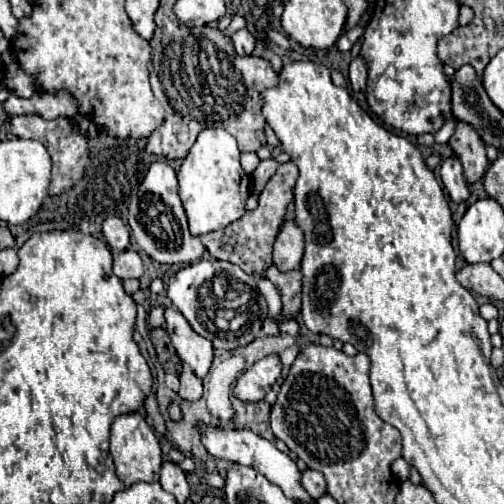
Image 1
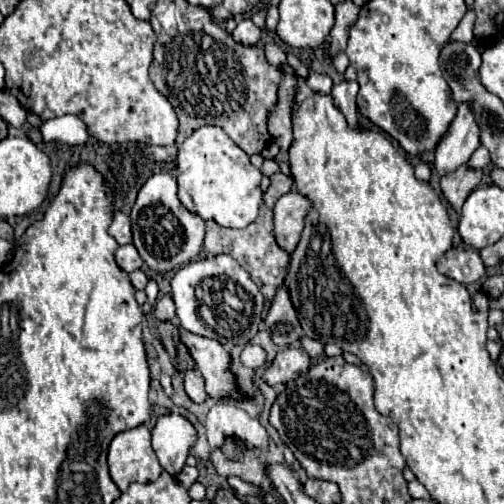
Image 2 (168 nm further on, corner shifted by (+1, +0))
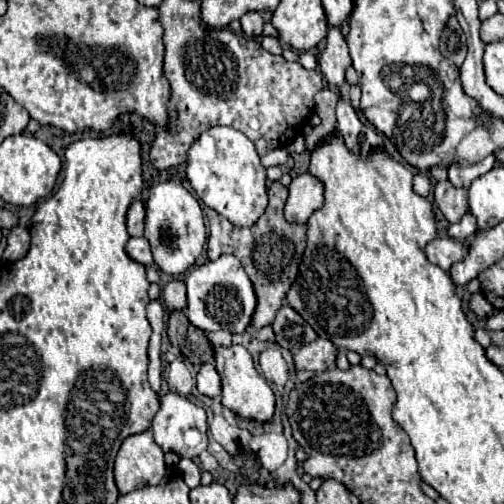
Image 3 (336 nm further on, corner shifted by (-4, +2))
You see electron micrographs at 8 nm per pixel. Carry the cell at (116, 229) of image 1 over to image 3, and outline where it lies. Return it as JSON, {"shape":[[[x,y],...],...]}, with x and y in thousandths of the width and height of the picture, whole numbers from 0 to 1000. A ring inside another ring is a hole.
{"shape":[[[268,397],[252,421],[252,460],[256,468],[284,468],[284,429],[288,413],[284,401]]]}

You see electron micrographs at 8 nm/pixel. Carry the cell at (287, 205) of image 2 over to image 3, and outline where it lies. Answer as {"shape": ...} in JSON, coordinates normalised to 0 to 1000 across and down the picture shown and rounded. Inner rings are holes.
{"shape":[[[597,345],[573,365],[573,393],[565,401],[565,437],[609,444],[613,429],[641,409],[641,365],[617,345]]]}

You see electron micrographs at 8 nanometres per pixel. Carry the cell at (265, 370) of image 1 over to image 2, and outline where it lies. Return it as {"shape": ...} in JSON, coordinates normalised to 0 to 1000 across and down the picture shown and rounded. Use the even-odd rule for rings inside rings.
{"shape":[[[567,690],[567,694],[552,698],[540,726],[528,730],[524,754],[536,766],[552,766],[560,758],[571,758],[579,750],[607,742],[607,734],[615,734],[615,726],[619,726],[619,714],[603,690]]]}

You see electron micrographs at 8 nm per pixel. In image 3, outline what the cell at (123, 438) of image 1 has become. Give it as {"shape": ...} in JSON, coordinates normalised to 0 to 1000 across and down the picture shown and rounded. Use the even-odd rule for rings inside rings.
{"shape":[[[300,853],[244,873],[228,909],[228,956],[240,980],[292,960],[315,960],[327,944],[327,913]]]}

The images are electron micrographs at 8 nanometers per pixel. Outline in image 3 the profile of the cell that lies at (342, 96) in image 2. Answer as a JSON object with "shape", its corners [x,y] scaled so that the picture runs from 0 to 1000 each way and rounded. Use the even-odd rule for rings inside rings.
{"shape":[[[673,194],[673,202],[669,202],[669,250],[665,254],[681,270],[688,294],[696,294],[700,302],[712,302],[720,310],[732,302],[732,294],[760,290],[748,262],[712,238],[712,230],[692,198]]]}

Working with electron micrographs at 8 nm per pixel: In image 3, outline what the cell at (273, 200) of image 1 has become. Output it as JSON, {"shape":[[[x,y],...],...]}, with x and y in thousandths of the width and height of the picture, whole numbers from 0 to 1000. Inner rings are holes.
{"shape":[[[542,361],[534,373],[534,409],[526,425],[506,440],[498,452],[466,452],[450,433],[435,429],[431,421],[411,417],[415,437],[415,480],[411,480],[411,504],[415,516],[431,516],[438,500],[462,500],[474,520],[482,524],[486,540],[494,544],[506,579],[510,579],[510,615],[498,635],[498,647],[518,651],[542,639],[550,615],[562,607],[565,583],[573,579],[593,520],[605,496],[605,448],[601,444],[573,444],[562,437],[562,405],[569,397],[569,373],[558,361]]]}

